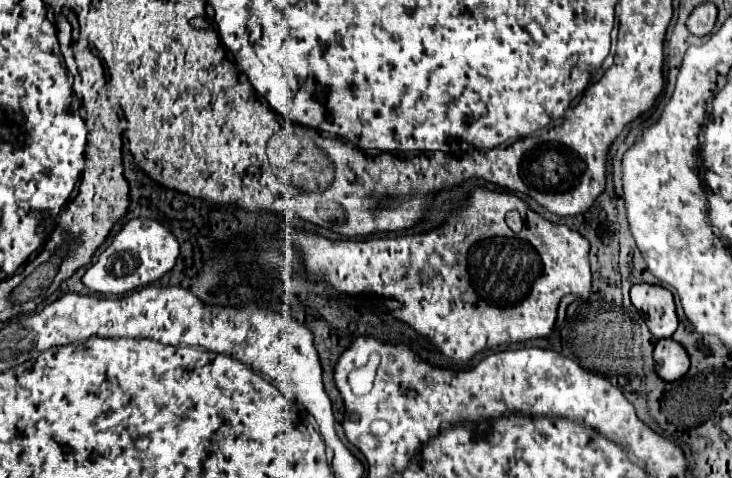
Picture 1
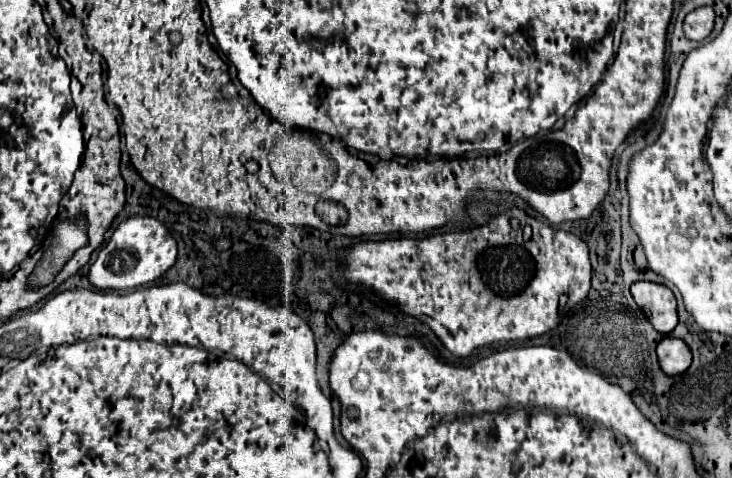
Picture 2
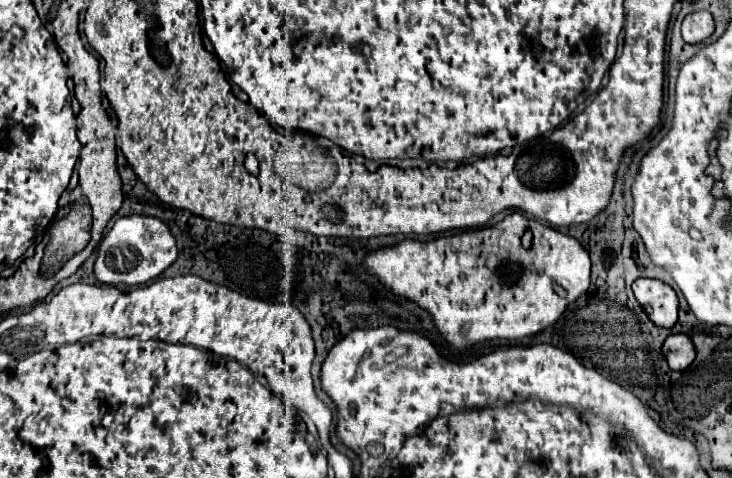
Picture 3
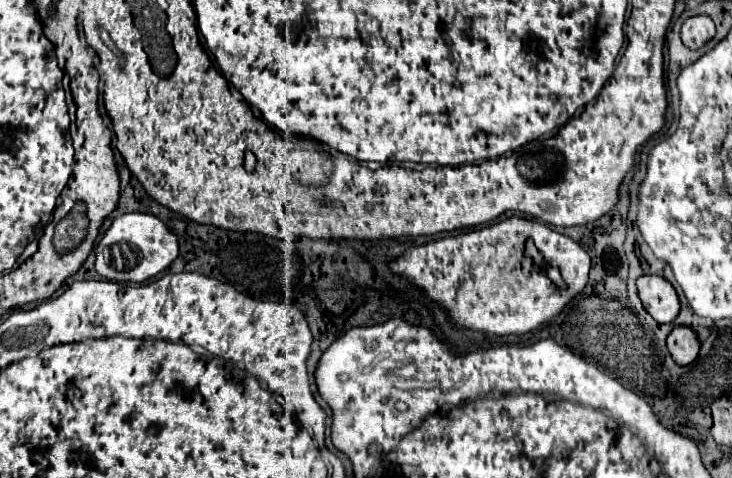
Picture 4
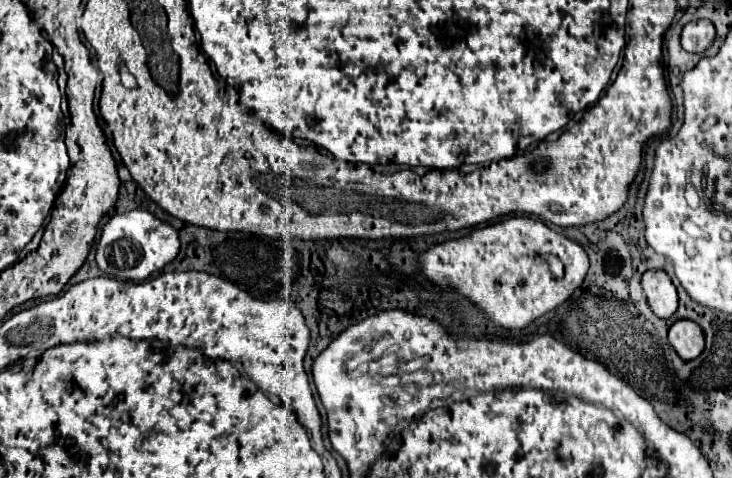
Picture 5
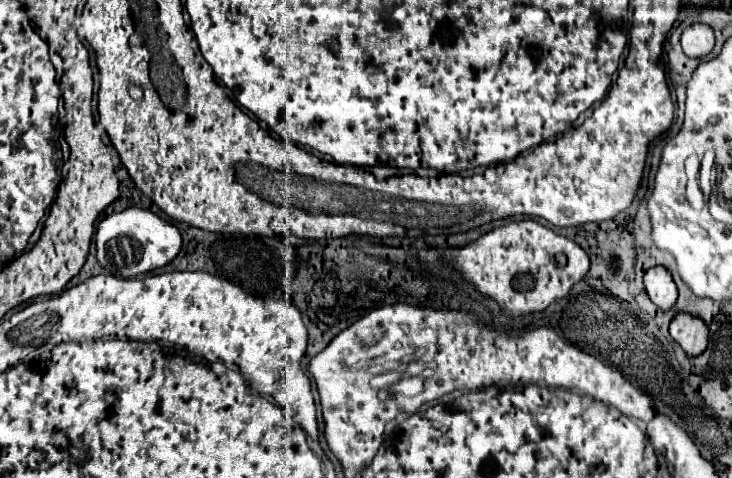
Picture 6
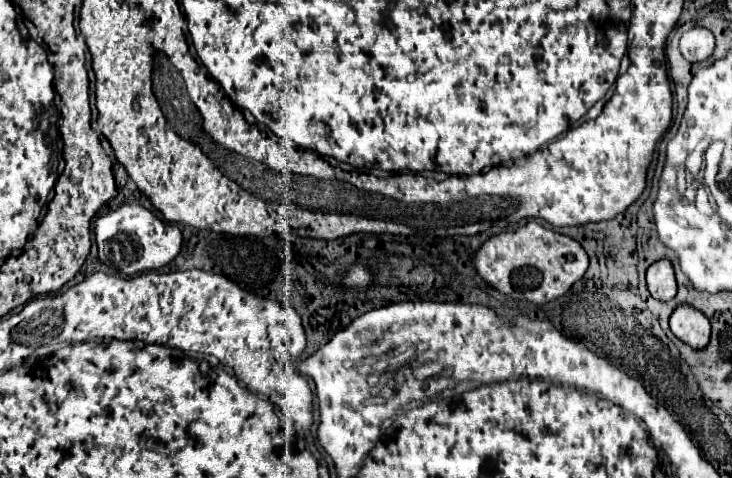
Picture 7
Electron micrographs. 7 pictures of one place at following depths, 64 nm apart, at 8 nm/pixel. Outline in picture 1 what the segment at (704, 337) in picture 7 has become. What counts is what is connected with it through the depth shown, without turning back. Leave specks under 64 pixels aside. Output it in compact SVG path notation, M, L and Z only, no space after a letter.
M672 338L660 340L654 348L654 370L664 382L680 380L690 366L690 358L686 350L676 344Z

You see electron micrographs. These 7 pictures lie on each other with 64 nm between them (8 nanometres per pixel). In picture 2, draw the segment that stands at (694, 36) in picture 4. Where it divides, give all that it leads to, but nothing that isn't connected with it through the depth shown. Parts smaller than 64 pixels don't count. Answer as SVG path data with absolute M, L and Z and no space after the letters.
M710 6L696 8L684 20L684 34L692 40L704 40L714 28L714 10Z

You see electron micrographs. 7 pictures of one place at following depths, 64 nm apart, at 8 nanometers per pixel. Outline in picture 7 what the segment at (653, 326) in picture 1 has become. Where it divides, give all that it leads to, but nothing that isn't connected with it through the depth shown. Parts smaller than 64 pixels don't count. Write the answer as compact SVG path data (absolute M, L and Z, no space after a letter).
M668 260L654 262L646 272L646 282L652 298L660 302L668 302L676 296L676 278Z

